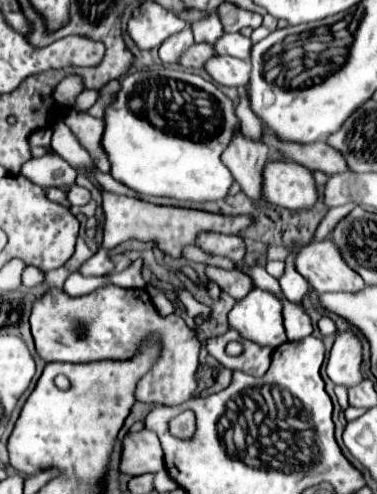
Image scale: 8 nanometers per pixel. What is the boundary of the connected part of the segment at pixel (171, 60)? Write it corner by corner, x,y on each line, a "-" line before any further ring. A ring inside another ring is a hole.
191,26
181,30
181,34
173,34
173,38
167,38
159,48
159,56
165,64
175,64
181,52
189,46
191,46

